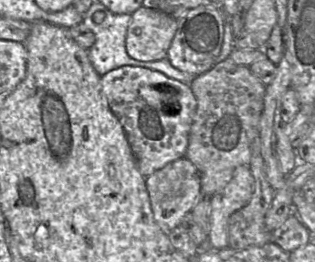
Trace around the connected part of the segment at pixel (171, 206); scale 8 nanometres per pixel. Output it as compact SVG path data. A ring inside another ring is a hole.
M185 157L175 160L146 178L146 188L154 220L166 233L175 229L192 211L201 192L200 175L196 167Z

